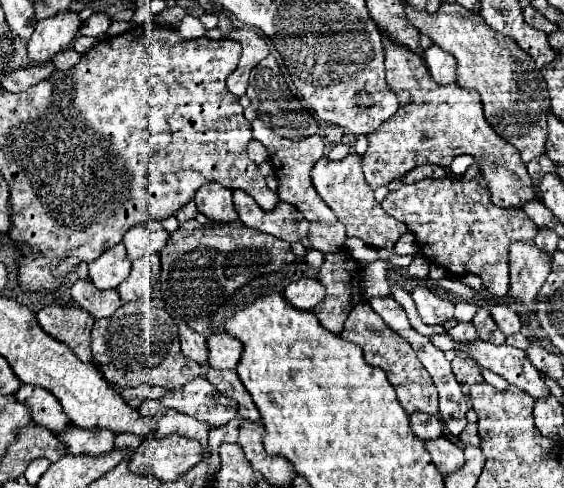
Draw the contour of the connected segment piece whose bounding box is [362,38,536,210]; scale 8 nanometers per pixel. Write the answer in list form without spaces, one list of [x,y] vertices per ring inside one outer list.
[[[386,38],[382,40],[386,46],[386,82],[398,94],[400,108],[394,118],[378,126],[374,134],[368,134],[368,150],[362,156],[362,170],[368,186],[372,190],[386,186],[420,164],[450,168],[454,156],[470,154],[478,158],[480,174],[486,178],[486,188],[490,190],[490,202],[508,210],[520,210],[526,202],[532,202],[536,194],[526,164],[520,160],[520,152],[502,140],[486,122],[480,94],[464,90],[458,84],[436,84],[418,54]]]

